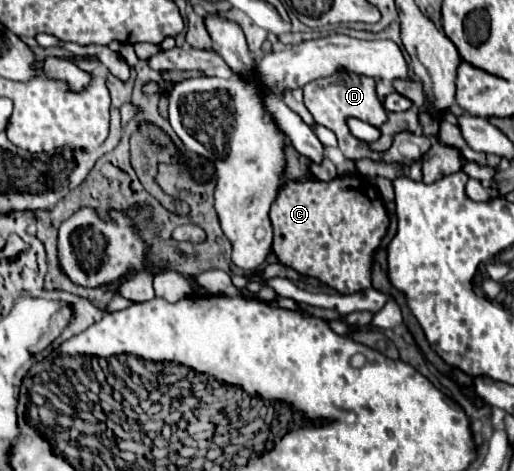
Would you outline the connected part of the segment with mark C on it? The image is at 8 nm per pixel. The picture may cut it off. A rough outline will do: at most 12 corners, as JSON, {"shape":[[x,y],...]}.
{"shape":[[361,173],[285,181],[273,253],[343,295],[389,229]]}

